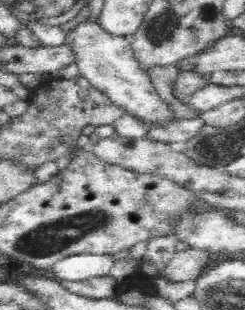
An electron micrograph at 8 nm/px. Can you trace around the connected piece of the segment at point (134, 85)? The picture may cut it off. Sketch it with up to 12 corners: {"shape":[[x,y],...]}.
{"shape":[[83,22],[64,39],[79,75],[142,125],[176,116],[124,36]]}

